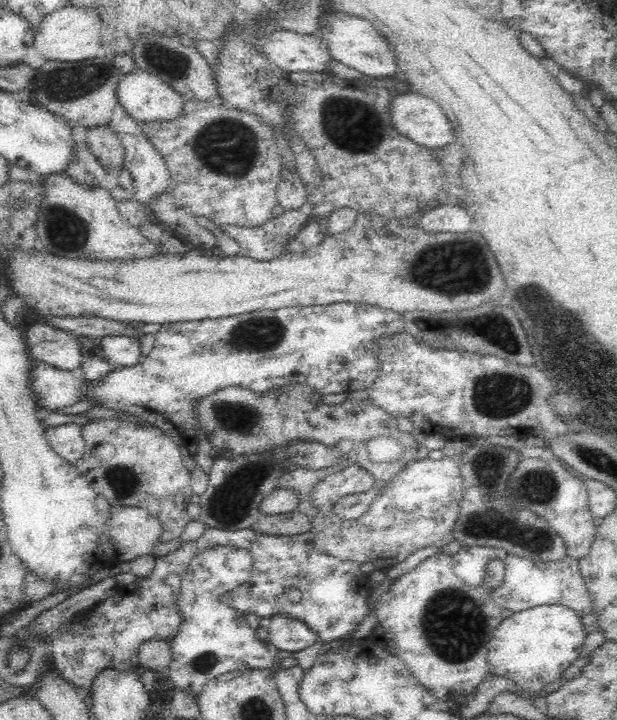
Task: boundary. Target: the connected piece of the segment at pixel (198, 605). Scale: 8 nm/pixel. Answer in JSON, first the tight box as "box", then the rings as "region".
{"box":[168,545,281,697],"region":[[[230,545],[203,550],[190,560],[182,576],[177,600],[182,622],[178,632],[169,640],[172,660],[168,672],[172,686],[178,691],[196,697],[208,682],[221,674],[279,667],[281,660],[276,655],[276,648],[256,637],[256,629],[246,623],[245,614],[230,608],[219,598],[218,588],[247,580],[252,568],[252,553]]]}

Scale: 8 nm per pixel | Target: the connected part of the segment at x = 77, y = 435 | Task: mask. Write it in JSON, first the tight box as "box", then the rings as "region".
{"box":[45,423,85,465],"region":[[[67,423],[45,428],[47,438],[53,452],[66,460],[70,465],[76,465],[85,454],[85,440],[81,433],[81,425]]]}

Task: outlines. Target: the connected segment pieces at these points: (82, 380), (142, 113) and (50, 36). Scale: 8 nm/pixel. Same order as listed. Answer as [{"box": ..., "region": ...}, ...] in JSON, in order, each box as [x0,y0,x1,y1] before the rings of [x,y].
[{"box":[30,361,87,411],"region":[[[40,361],[33,364],[30,378],[38,408],[45,408],[48,411],[67,411],[67,406],[72,406],[79,401],[87,383],[87,378],[81,368],[65,371]]]},{"box":[116,69,186,124],"region":[[[142,69],[130,71],[122,77],[116,87],[116,96],[120,110],[125,110],[130,118],[143,124],[154,124],[156,121],[175,119],[181,112],[186,99],[171,86],[162,82],[158,76]]]},{"box":[33,4,102,62],"region":[[[72,4],[47,14],[42,18],[33,42],[33,56],[40,61],[55,60],[60,62],[78,62],[94,58],[100,50],[100,34],[102,24],[100,17],[94,12],[76,8]]]}]

